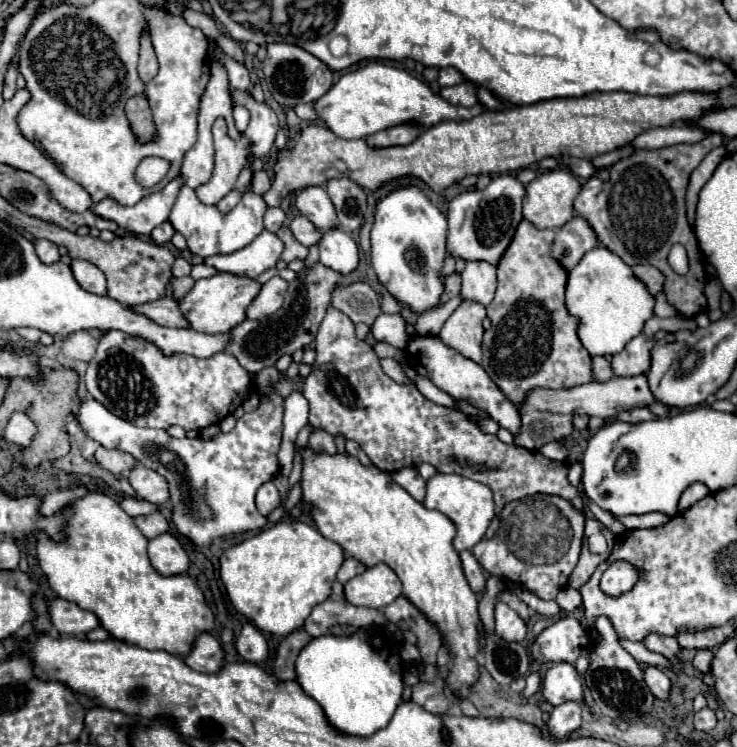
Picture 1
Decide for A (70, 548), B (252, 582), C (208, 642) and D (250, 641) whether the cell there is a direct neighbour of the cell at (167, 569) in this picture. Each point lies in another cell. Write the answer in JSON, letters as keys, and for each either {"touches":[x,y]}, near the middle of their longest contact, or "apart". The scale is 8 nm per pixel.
{"A":{"touches":[155,569]},"B":"apart","C":"apart","D":"apart"}

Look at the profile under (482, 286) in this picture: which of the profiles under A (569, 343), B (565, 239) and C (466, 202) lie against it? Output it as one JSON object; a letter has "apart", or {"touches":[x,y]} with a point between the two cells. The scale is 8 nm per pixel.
{"A":{"touches":[496,287]},"B":"apart","C":{"touches":[482,261]}}

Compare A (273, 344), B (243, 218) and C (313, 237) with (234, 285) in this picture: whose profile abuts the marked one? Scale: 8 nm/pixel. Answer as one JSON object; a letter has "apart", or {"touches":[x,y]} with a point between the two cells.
{"A":{"touches":[237,325]},"B":"apart","C":"apart"}

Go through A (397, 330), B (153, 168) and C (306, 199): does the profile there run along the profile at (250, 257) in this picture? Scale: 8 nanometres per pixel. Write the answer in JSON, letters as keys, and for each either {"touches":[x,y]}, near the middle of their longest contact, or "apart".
{"A":"apart","B":"apart","C":"apart"}

